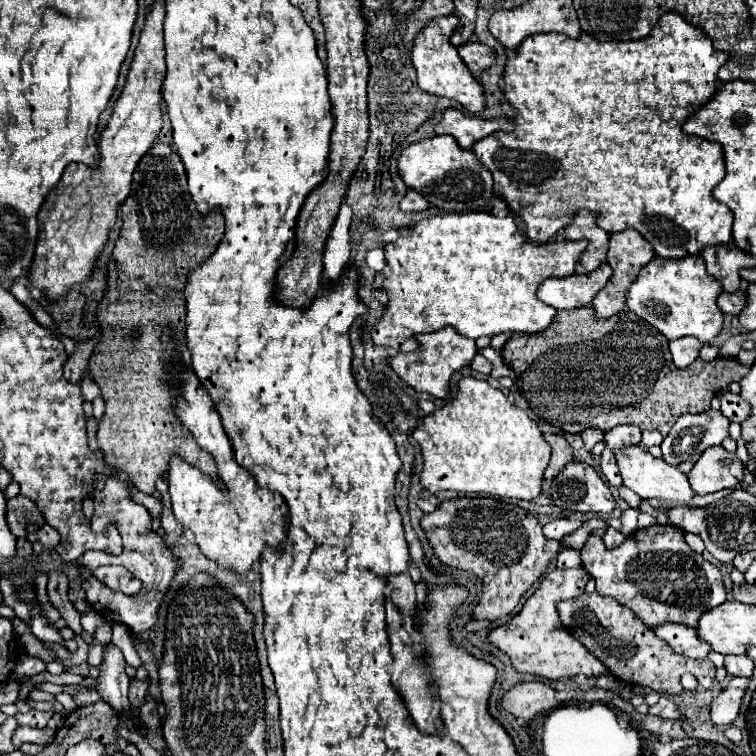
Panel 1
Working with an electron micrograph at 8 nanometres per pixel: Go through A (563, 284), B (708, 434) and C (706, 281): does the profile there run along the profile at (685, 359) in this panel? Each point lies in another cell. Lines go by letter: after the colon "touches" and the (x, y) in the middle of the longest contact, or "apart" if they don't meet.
A: apart
B: apart
C: touches (689, 336)

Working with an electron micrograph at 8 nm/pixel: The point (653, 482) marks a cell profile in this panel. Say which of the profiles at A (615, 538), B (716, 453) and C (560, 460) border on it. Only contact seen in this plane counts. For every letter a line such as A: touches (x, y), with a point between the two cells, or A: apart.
A: apart
B: touches (689, 484)
C: apart

